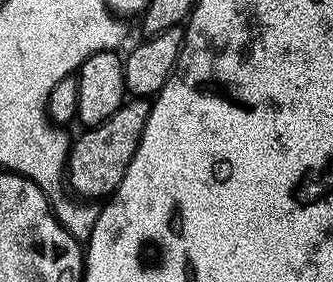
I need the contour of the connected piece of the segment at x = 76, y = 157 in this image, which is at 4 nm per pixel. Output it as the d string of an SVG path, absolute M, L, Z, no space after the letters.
M131 98L123 103L113 117L104 121L102 127L83 130L83 135L73 140L68 162L68 187L79 200L106 201L120 189L144 141L144 129L148 129L151 106L151 100Z

